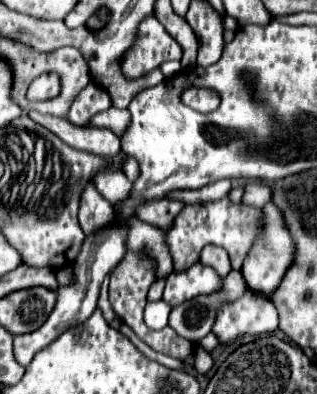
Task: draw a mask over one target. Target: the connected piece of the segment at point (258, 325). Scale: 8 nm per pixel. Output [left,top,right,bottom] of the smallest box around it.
[212,288,278,342]

